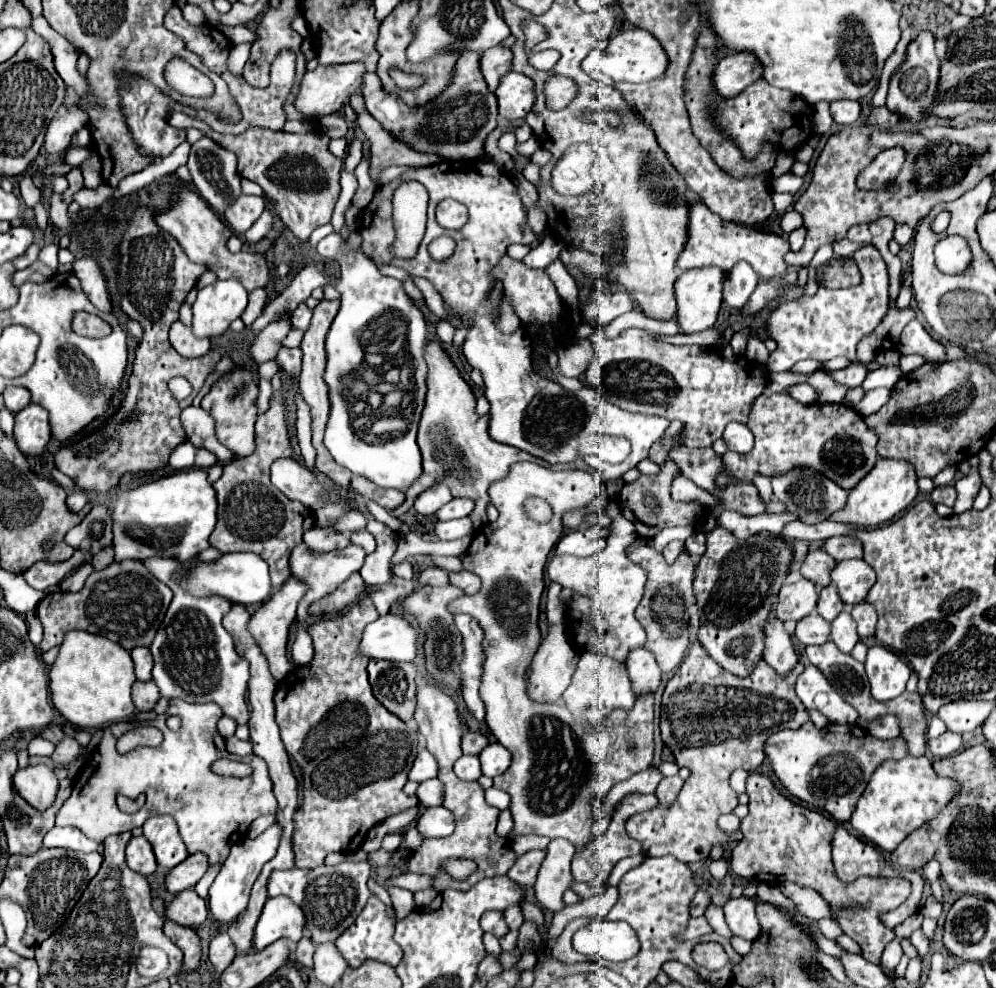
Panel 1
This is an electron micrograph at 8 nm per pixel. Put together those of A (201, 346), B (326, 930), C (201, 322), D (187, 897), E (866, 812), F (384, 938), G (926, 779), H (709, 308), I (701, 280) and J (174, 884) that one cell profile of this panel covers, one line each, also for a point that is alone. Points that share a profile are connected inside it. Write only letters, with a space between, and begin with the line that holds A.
A
B
C
D
E G
F
H I
J

